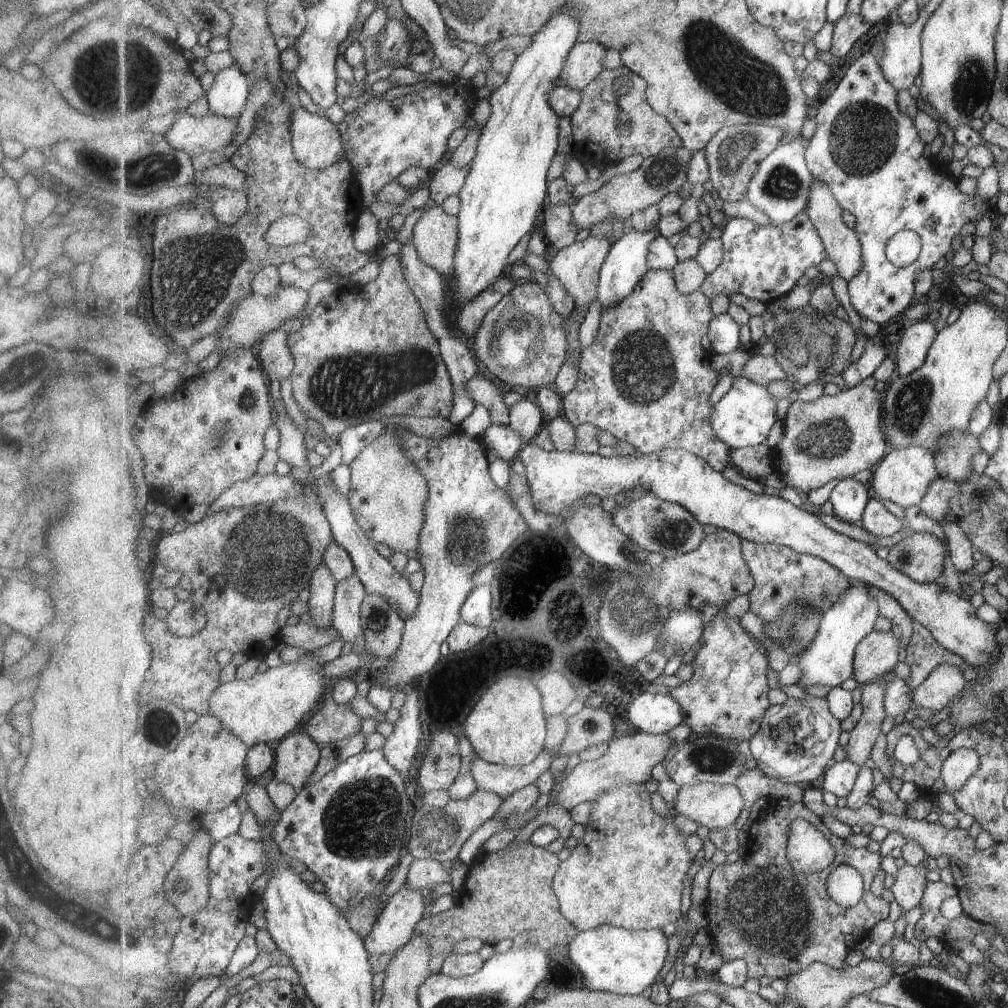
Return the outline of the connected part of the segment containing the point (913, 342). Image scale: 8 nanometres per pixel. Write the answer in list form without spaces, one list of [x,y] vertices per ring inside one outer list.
[[[926,318],[906,328],[896,352],[896,373],[905,376],[919,370],[937,336],[937,328]]]

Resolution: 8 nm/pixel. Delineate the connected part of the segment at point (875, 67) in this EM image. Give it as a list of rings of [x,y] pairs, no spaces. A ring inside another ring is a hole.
[[[873,50],[861,55],[847,66],[846,73],[835,92],[823,102],[814,116],[816,133],[807,141],[806,159],[816,180],[831,187],[844,211],[857,218],[859,240],[863,245],[863,270],[849,280],[851,302],[855,310],[867,320],[879,324],[903,314],[914,303],[916,283],[923,270],[932,270],[952,244],[967,222],[979,222],[993,202],[983,200],[979,194],[967,196],[959,190],[957,179],[951,178],[937,158],[925,157],[925,144],[910,116],[899,110],[899,91],[887,80]],[[912,230],[921,235],[922,251],[919,258],[905,268],[896,267],[887,258],[886,248],[894,234]]]

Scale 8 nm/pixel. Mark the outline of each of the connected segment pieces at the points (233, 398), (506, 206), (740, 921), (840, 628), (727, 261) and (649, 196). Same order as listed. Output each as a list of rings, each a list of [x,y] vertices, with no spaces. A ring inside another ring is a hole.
[[[239,346],[235,350],[229,350],[225,354],[225,358],[222,358],[219,364],[203,373],[203,376],[199,376],[195,382],[189,382],[189,384],[183,384],[175,396],[170,396],[170,398],[163,398],[159,400],[159,404],[145,412],[137,424],[135,424],[135,442],[137,446],[143,450],[143,464],[145,466],[146,482],[149,484],[149,487],[153,488],[153,498],[157,498],[160,502],[163,502],[164,506],[167,506],[167,509],[171,511],[173,518],[177,520],[184,521],[188,512],[192,509],[194,505],[197,504],[208,504],[209,507],[221,494],[223,491],[229,490],[237,482],[243,482],[244,480],[249,480],[251,476],[255,476],[259,470],[259,463],[263,460],[263,456],[267,450],[265,449],[265,432],[271,428],[271,424],[275,423],[275,410],[272,406],[272,401],[269,396],[269,383],[270,381],[266,377],[266,372],[263,370],[261,361],[255,356],[255,352]]]
[[[566,5],[563,10],[557,10],[557,14],[545,24],[545,27],[541,32],[533,35],[533,44],[523,51],[523,54],[518,55],[512,71],[508,76],[507,82],[498,88],[493,94],[490,95],[489,104],[491,105],[491,114],[487,117],[488,121],[482,128],[482,133],[478,142],[477,156],[470,166],[469,176],[466,178],[465,186],[460,192],[461,199],[461,212],[459,212],[459,244],[457,248],[457,255],[455,256],[455,276],[450,280],[455,283],[455,297],[454,304],[465,303],[463,309],[469,304],[469,302],[475,302],[486,290],[489,290],[490,286],[493,286],[501,277],[507,274],[510,268],[509,254],[513,252],[513,248],[521,242],[521,238],[527,234],[527,232],[533,232],[533,226],[535,226],[535,220],[539,216],[539,212],[545,208],[545,198],[547,198],[547,172],[553,164],[553,159],[557,156],[557,146],[559,146],[559,116],[558,112],[555,112],[550,102],[550,94],[558,87],[558,83],[563,81],[565,74],[565,64],[567,64],[567,58],[571,54],[571,50],[575,44],[579,42],[579,35],[581,32],[581,22],[579,18],[575,18],[571,14],[571,6]]]
[[[779,799],[772,802],[749,826],[753,853],[748,852],[734,863],[717,865],[711,875],[706,908],[712,940],[719,944],[725,962],[745,959],[750,978],[769,976],[771,979],[785,979],[794,972],[803,972],[815,962],[843,970],[848,967],[845,958],[855,949],[857,942],[868,936],[879,922],[889,918],[890,902],[875,896],[872,891],[872,882],[881,870],[881,854],[868,848],[857,848],[846,839],[831,834],[822,819],[803,801]],[[797,819],[807,819],[815,824],[835,847],[836,859],[829,868],[813,874],[801,874],[789,864],[789,826]],[[841,865],[855,867],[864,876],[863,900],[853,908],[843,909],[828,893],[829,875]]]
[[[853,582],[851,588],[843,592],[841,600],[823,615],[817,638],[811,642],[809,650],[796,659],[803,678],[799,685],[804,689],[815,684],[830,686],[832,689],[854,676],[857,647],[876,630],[876,622],[881,615],[879,603],[870,592],[868,585]]]
[[[801,212],[791,222],[765,226],[746,218],[731,217],[723,228],[721,239],[725,250],[723,264],[707,275],[700,288],[710,298],[741,293],[770,306],[797,286],[807,268],[828,258],[823,239],[806,212]]]
[[[666,148],[660,155],[650,156],[636,170],[623,175],[616,175],[607,181],[598,191],[582,196],[577,204],[572,206],[573,224],[577,230],[591,229],[595,224],[601,224],[609,216],[617,216],[628,222],[635,212],[641,212],[653,205],[658,205],[667,194],[677,193],[688,183],[689,164],[693,160],[690,148]]]

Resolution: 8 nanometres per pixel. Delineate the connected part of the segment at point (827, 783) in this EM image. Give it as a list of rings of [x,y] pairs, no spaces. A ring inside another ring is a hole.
[[[845,758],[843,761],[834,762],[824,774],[822,787],[825,792],[831,792],[836,797],[847,798],[857,782],[859,771],[862,767]]]

